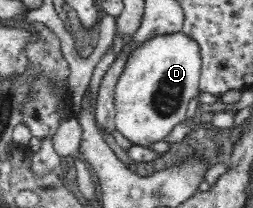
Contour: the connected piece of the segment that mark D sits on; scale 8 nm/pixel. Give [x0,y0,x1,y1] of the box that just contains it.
[116,32,200,147]

